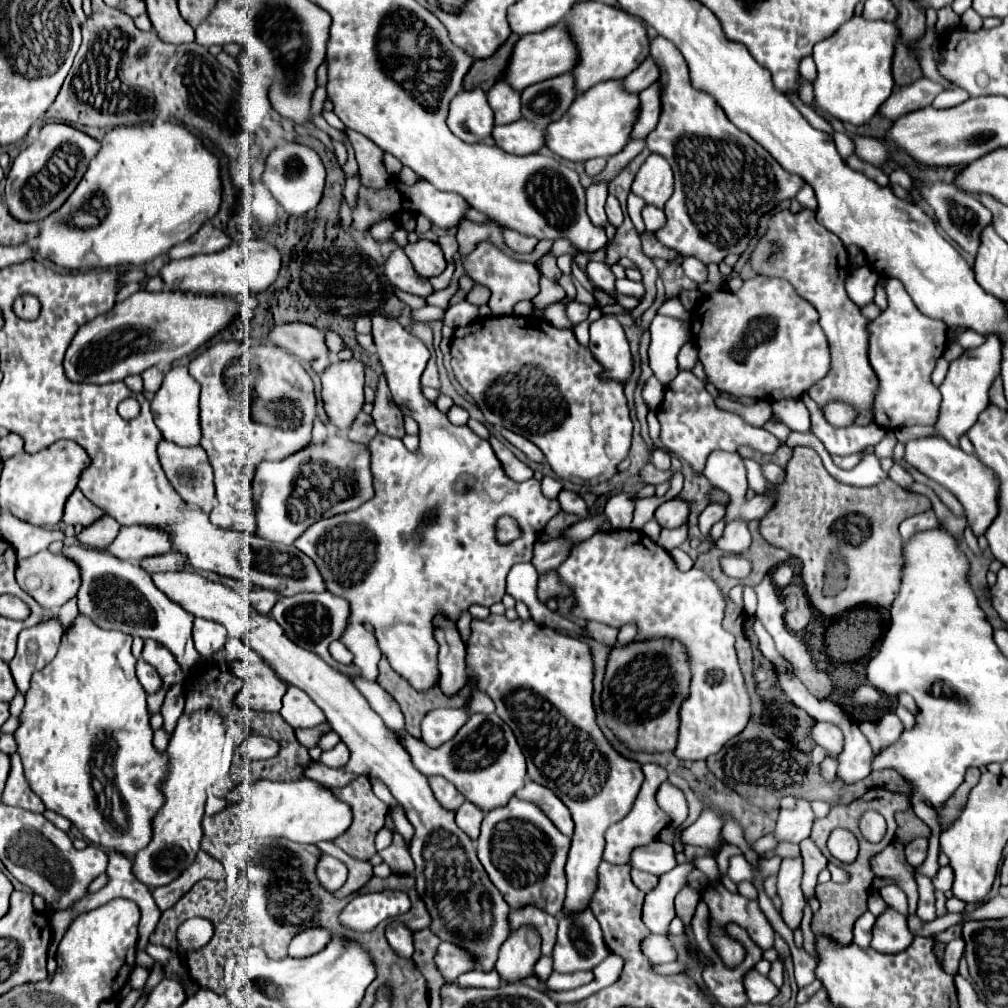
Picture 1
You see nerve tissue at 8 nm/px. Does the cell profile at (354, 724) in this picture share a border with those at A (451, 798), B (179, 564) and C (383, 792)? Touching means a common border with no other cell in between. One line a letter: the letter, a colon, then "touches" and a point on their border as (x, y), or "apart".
A: touches (436, 797)
B: touches (167, 571)
C: touches (388, 788)

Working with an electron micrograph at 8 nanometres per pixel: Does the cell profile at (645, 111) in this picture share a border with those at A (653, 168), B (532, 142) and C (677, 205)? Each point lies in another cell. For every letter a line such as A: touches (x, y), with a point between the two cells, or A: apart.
A: apart
B: apart
C: touches (659, 111)

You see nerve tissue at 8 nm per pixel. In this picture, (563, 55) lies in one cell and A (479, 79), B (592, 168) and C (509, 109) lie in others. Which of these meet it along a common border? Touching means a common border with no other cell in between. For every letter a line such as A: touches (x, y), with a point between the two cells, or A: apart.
A: touches (508, 58)
B: apart
C: touches (510, 86)

